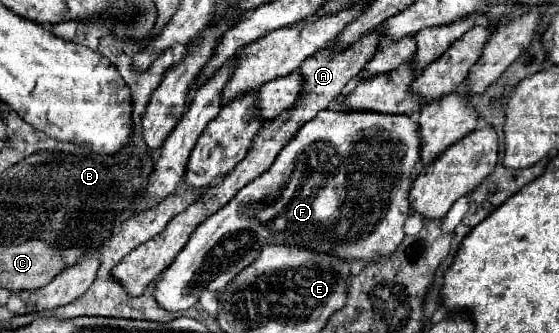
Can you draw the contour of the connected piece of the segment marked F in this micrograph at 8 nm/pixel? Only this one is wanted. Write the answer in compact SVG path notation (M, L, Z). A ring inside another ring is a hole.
M323 110L319 112L319 116L315 116L313 120L309 120L307 124L303 124L299 128L299 134L287 142L287 146L281 150L281 154L277 156L277 160L273 162L273 166L263 172L259 178L255 178L253 182L249 182L245 188L241 188L233 200L229 204L225 204L221 210L217 210L213 216L209 216L189 238L187 246L177 254L177 258L173 260L173 264L155 280L155 292L153 298L157 300L157 304L167 310L167 312L181 312L187 310L191 306L195 306L201 298L203 288L207 290L221 290L225 288L225 284L229 284L229 280L233 280L233 276L237 276L237 272L241 272L241 268L245 268L247 264L251 264L261 248L265 248L265 244L289 244L289 246L303 246L303 248L313 248L317 252L325 252L325 254L333 254L339 258L347 258L347 260L367 260L369 264L391 256L397 246L401 244L401 240L405 238L403 234L403 224L409 218L411 206L409 206L409 186L411 186L411 172L417 170L417 156L421 152L421 140L417 136L417 124L405 116L405 114L397 114L397 116L381 116L377 112L333 112L333 110Z

